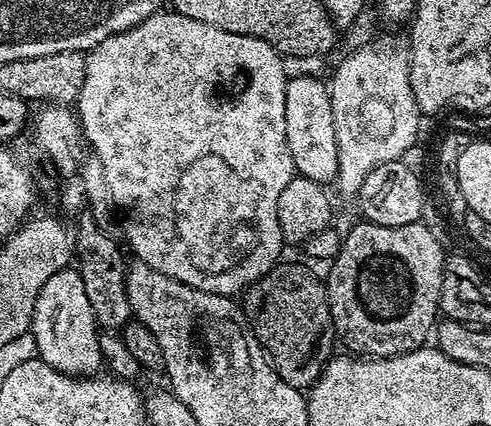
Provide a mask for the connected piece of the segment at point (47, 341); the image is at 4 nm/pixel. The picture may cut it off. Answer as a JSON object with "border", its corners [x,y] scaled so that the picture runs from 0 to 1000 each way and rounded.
{"border":[[[153,627],[118,634],[118,643],[110,643],[90,664],[69,709],[61,777],[73,805],[73,836],[110,859],[110,869],[145,883],[191,883],[206,871],[212,843],[204,829],[200,763],[191,746],[191,728],[183,728],[183,700],[175,700],[175,671],[167,671],[167,653]]]}

